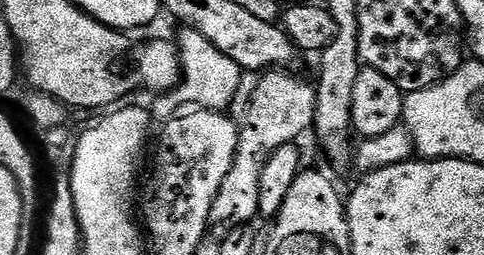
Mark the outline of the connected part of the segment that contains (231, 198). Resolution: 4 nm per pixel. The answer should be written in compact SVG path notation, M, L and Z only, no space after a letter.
M272 69L259 78L249 105L248 117L238 129L238 144L232 169L228 169L228 177L224 177L224 185L220 185L220 193L216 193L216 201L212 205L211 228L226 229L233 223L246 225L253 218L256 219L260 176L269 157L276 149L297 142L302 133L308 133L313 128L317 88L311 82L308 84L290 73L284 69Z

